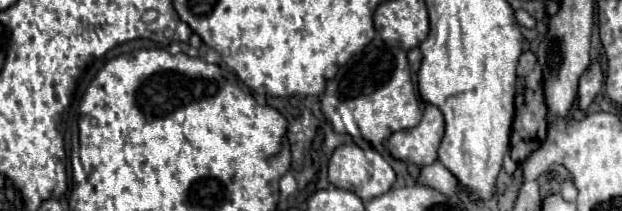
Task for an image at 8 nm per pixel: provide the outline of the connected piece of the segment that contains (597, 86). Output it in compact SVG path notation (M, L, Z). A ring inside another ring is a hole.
M593 61L579 79L579 107L581 109L585 109L595 99L595 95L601 91L601 85L603 85L601 63Z

